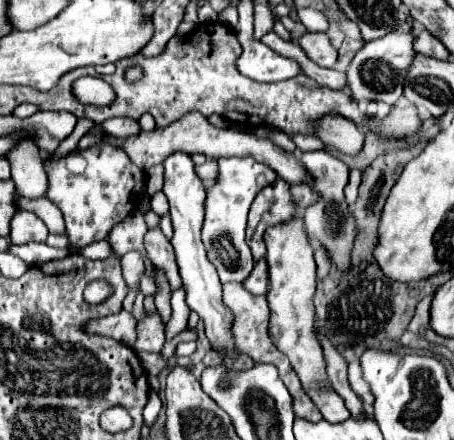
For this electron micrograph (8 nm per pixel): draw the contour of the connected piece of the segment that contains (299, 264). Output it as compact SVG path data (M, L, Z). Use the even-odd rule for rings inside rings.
M296 216L284 224L270 226L264 232L264 242L268 248L266 262L268 262L268 274L270 274L270 292L268 292L268 304L272 310L270 338L276 344L276 348L288 356L306 394L318 406L322 418L332 424L340 424L350 418L350 412L344 406L344 400L330 388L320 342L314 336L312 296L316 290L316 262L314 262L314 250L304 232L302 218Z

